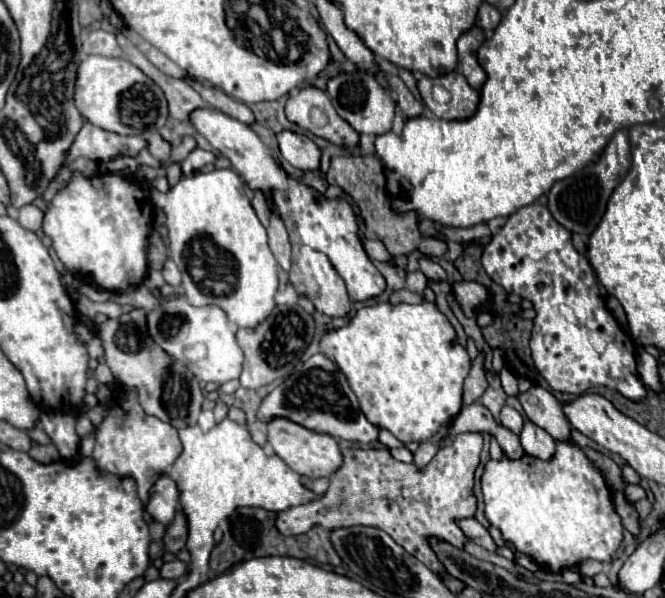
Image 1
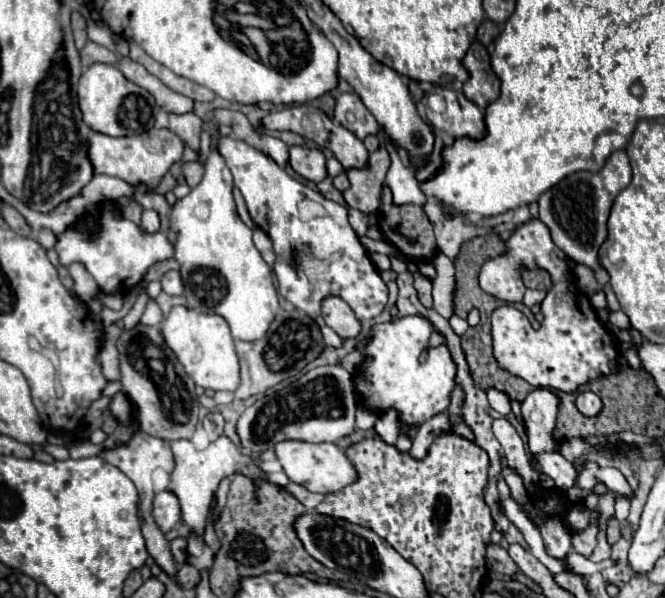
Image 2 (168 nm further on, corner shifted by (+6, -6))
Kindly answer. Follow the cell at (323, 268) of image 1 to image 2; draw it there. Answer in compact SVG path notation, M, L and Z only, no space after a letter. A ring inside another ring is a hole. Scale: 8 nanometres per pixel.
M329 296L323 300L323 318L329 328L333 328L341 338L357 338L361 324L355 312L341 298Z

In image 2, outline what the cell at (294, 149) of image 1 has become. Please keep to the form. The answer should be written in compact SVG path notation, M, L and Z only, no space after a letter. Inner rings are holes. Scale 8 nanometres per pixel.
M291 146L291 168L311 182L321 182L327 178L327 160L319 148L305 148L305 146Z

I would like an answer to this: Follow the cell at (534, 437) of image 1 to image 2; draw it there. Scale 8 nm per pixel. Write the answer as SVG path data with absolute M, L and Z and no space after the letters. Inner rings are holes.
M543 452L539 454L539 462L533 466L537 472L545 472L555 480L555 486L559 490L569 490L575 486L577 470L571 462L567 462L559 452Z

